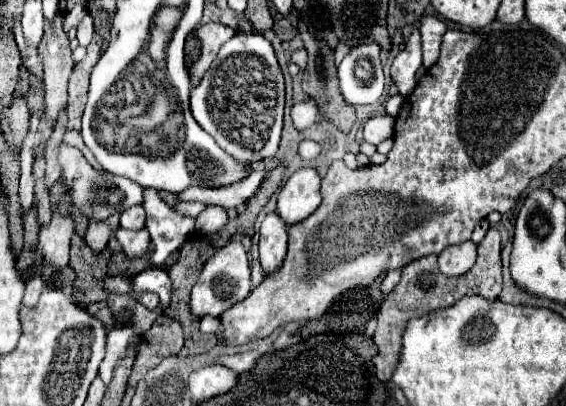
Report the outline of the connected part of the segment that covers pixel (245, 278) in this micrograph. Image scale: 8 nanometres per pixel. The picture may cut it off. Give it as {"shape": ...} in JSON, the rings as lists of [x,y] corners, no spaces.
{"shape":[[[231,241],[225,247],[221,247],[205,265],[201,271],[199,281],[193,285],[191,291],[191,311],[197,317],[203,315],[213,315],[219,317],[221,313],[225,313],[231,305],[239,303],[241,299],[245,299],[251,291],[251,267],[249,267],[249,259],[247,259],[247,251],[243,249],[243,245],[239,241]]]}

